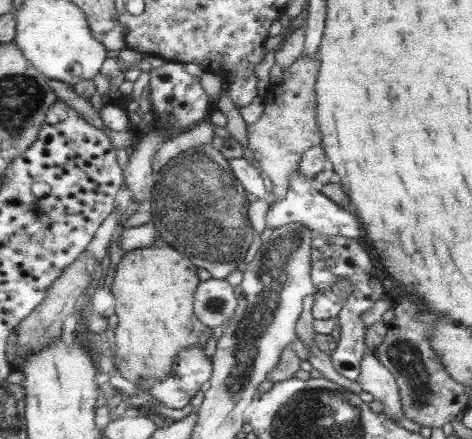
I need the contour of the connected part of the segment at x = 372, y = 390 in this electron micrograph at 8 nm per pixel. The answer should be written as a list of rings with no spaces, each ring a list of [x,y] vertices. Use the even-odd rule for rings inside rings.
[[[371,351],[365,352],[360,362],[360,371],[356,378],[362,391],[368,392],[384,406],[382,413],[391,421],[401,418],[401,405],[397,395],[397,385],[391,373],[373,356]]]

